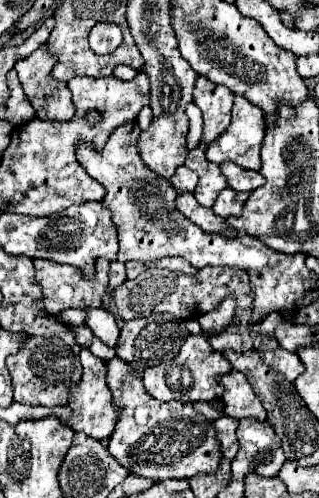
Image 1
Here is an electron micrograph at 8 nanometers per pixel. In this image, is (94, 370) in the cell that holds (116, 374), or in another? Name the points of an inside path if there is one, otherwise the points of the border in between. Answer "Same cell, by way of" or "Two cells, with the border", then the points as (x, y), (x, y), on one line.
Two cells, with the border (106, 361), (107, 386), (111, 389), (113, 402), (120, 408), (118, 424), (115, 426), (107, 442)

